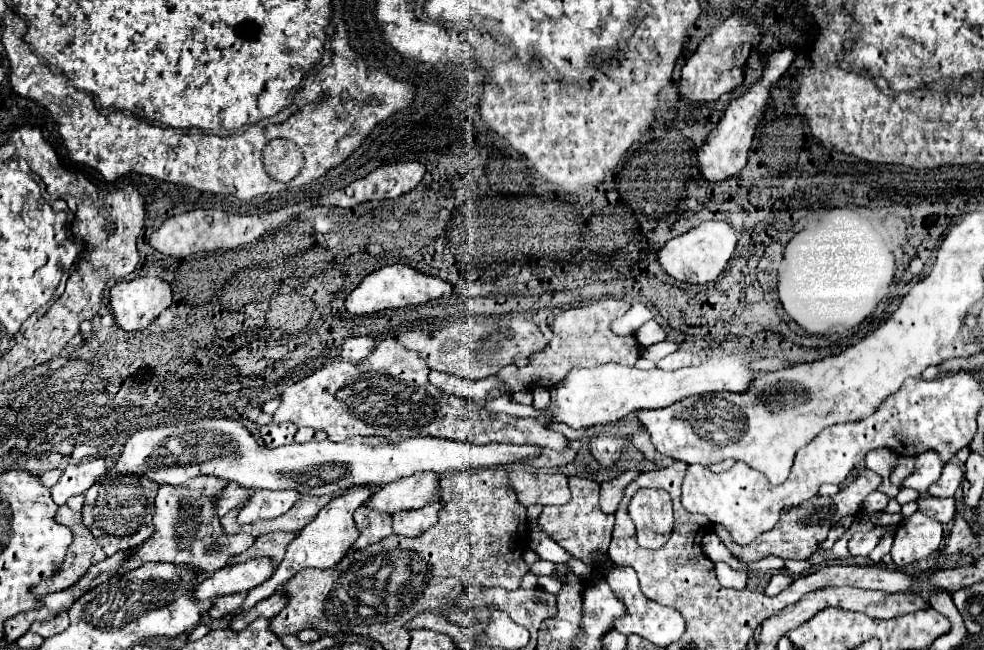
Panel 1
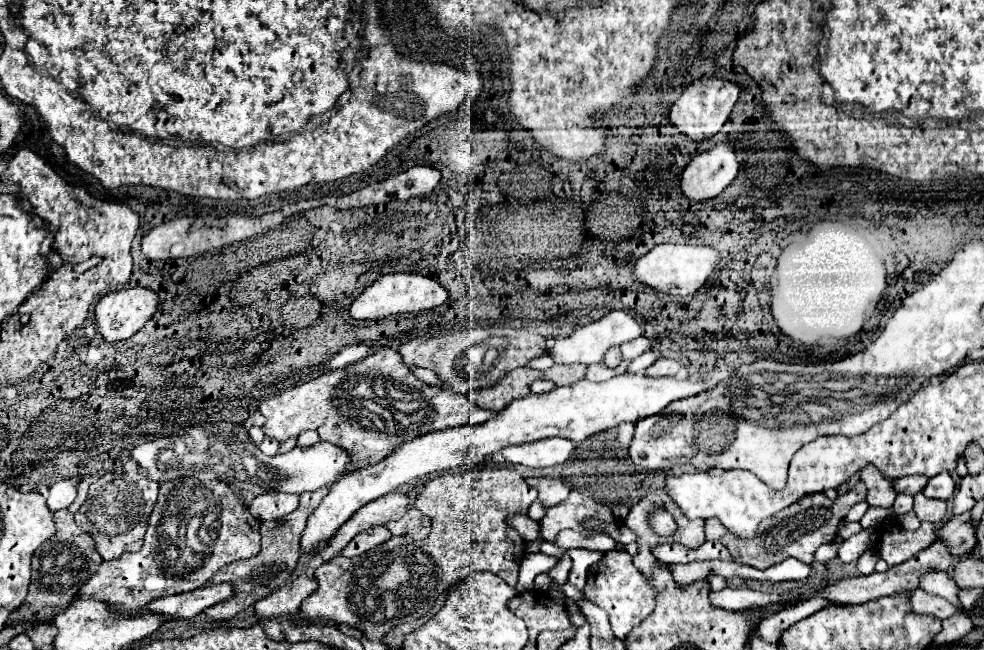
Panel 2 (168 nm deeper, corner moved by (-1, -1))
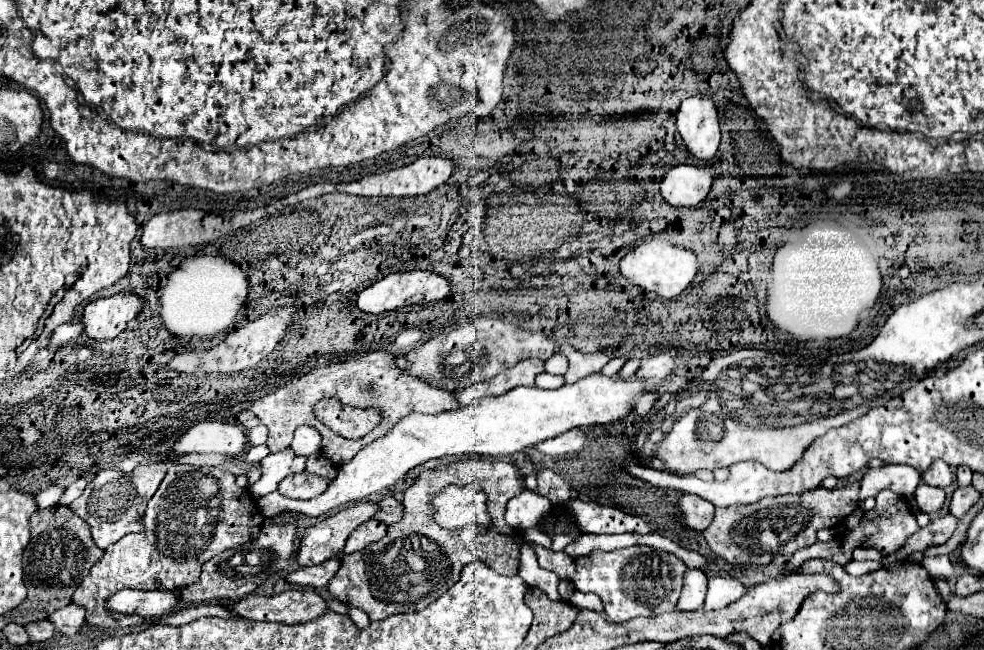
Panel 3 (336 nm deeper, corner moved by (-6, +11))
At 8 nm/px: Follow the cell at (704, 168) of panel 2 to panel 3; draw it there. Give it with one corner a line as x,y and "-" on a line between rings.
681,164
671,168
659,184
661,198
675,208
693,208
711,190
713,184
713,168
697,168
689,164

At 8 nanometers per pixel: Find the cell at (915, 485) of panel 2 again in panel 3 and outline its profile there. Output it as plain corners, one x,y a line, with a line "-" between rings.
901,464
869,468
861,480
859,500
863,502
869,496
877,496
881,490
891,490
903,498
909,498
915,492
919,480
921,480
921,474
915,468
901,466

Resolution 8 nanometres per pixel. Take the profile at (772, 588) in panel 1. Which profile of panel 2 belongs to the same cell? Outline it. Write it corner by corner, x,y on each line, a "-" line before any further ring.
724,588
712,594
712,606
726,608
726,610
746,610
754,606
764,606
770,602
766,592
756,592
748,588

